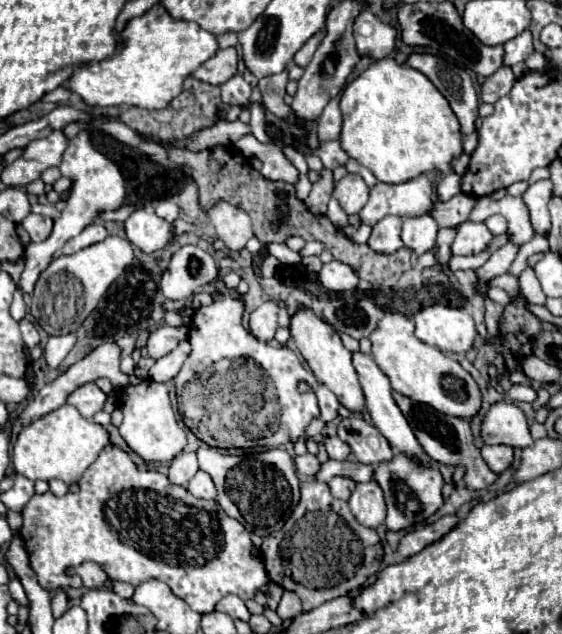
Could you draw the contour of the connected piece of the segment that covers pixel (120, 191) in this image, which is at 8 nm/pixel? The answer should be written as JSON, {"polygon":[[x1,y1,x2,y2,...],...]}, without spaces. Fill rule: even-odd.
{"polygon":[[82,129,68,145,68,149,64,151,64,159,60,163,60,171,64,177,70,177,74,179,74,185,72,185,72,191,70,191,70,197,66,201,66,207,62,209,62,213,54,219,54,229,50,233,50,237,42,243,30,243,26,247,26,269,20,277,20,289,24,293,32,293,36,281,38,281,38,275,50,265,54,253,58,249,62,249,62,245,76,237,84,227,88,227,92,221,98,219,98,215,102,211,116,211,124,205,124,197,126,197,126,189,124,189,124,177,120,173,120,169,108,161,102,153,98,153,92,143,90,143,90,131,88,129]]}

